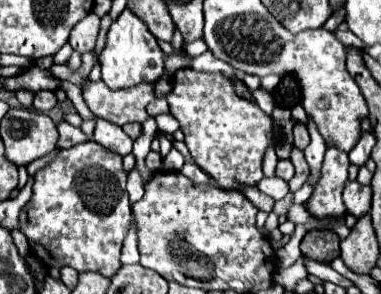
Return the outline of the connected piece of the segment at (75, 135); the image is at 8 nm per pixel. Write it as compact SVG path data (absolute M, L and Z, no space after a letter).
M67 121L57 123L57 131L59 131L59 143L57 143L57 145L59 145L61 149L69 149L69 147L73 147L73 145L79 145L79 143L87 141L87 135L85 135L79 127L69 125Z

